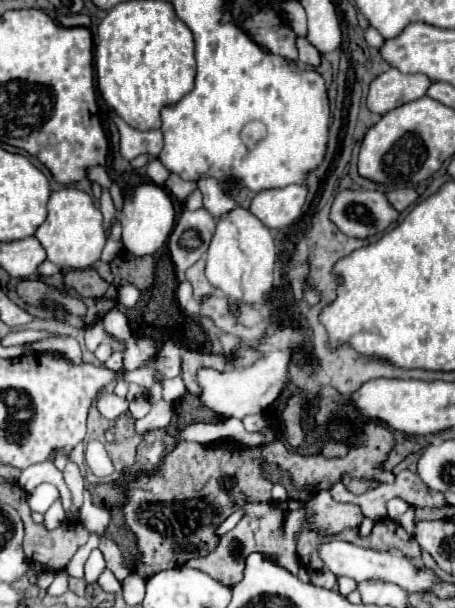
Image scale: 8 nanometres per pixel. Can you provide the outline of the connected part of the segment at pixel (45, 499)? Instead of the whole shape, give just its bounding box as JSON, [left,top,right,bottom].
[27,483,59,513]

